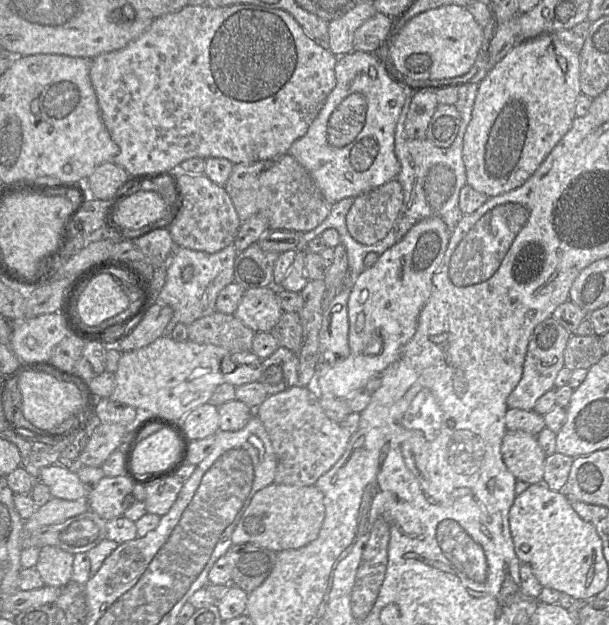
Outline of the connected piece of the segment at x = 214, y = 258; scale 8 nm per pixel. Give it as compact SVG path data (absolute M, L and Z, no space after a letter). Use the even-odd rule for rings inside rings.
M233 244L216 253L206 253L184 247L176 247L167 263L166 281L154 302L167 304L173 309L173 316L165 329L165 335L171 334L178 323L189 325L193 321L213 314L220 291L235 282L234 263L238 251Z

